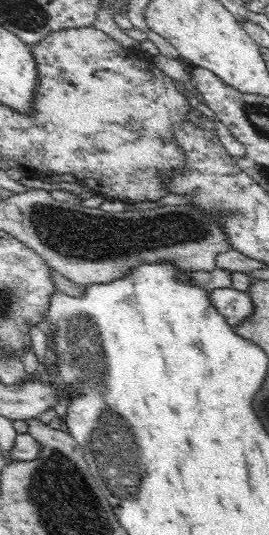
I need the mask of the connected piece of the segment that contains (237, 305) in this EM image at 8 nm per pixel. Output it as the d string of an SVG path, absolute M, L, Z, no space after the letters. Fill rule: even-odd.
M215 288L208 290L210 302L227 319L230 325L238 324L251 314L251 301L247 293L235 288Z

